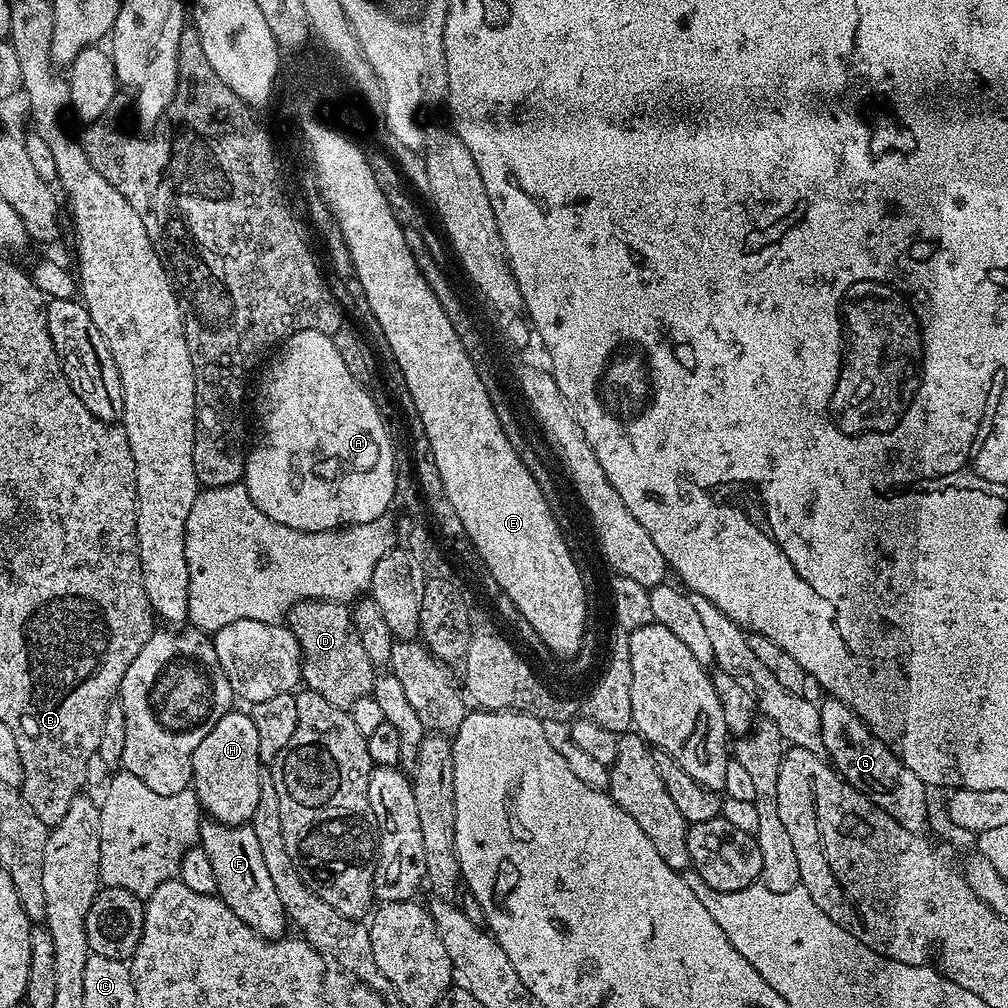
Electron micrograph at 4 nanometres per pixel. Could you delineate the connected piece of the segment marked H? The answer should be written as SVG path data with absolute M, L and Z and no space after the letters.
M233 710L218 718L214 730L202 738L198 750L192 755L192 783L200 807L211 819L220 824L248 824L254 810L258 810L262 765L258 758L258 729L254 727L251 715L247 711Z

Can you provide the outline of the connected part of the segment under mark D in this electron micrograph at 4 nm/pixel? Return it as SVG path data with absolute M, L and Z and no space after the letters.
M303 600L289 610L287 627L300 643L300 675L307 691L322 694L326 702L350 710L363 696L371 696L378 672L352 624L347 603L338 600Z

